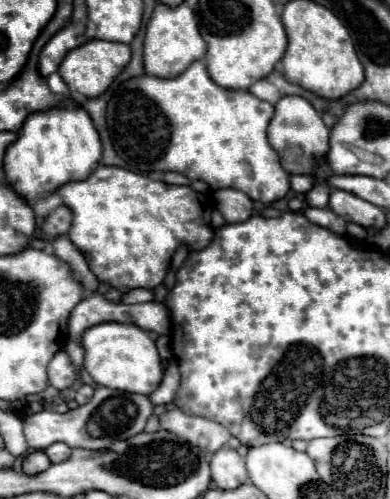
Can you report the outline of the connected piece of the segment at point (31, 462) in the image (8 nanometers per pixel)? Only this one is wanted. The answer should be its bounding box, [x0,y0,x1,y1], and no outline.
[22,450,50,474]

